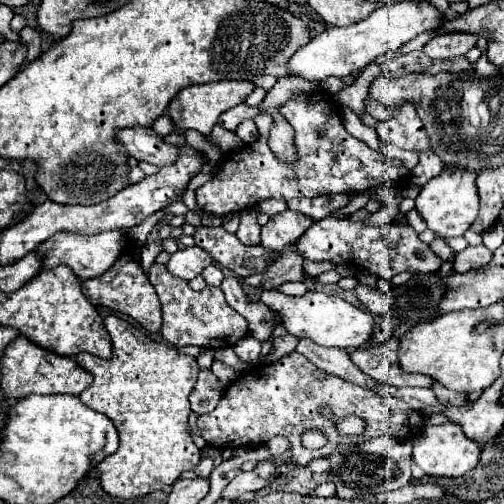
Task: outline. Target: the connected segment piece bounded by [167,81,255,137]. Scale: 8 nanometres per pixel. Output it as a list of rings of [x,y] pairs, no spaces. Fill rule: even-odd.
[[[217,81],[217,83],[191,85],[191,87],[185,87],[183,91],[177,93],[177,97],[169,103],[167,113],[171,115],[176,128],[184,130],[194,129],[199,131],[203,137],[209,137],[213,125],[217,123],[217,117],[223,111],[243,103],[253,93],[253,89],[255,89],[255,85],[251,81]]]

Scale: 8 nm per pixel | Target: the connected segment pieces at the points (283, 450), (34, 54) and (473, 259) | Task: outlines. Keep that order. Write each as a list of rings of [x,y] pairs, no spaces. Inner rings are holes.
[[[277,435],[277,437],[269,439],[269,443],[267,443],[267,445],[269,445],[271,453],[273,453],[273,455],[277,455],[277,457],[281,457],[281,459],[291,457],[291,443],[287,441],[287,437]]]
[[[25,27],[21,31],[21,41],[27,45],[29,49],[29,55],[27,55],[27,61],[33,61],[39,57],[41,53],[41,33],[37,29],[31,29],[31,27]]]
[[[485,245],[467,247],[467,249],[457,253],[457,257],[453,261],[453,271],[455,273],[467,273],[471,269],[481,269],[491,261],[491,257],[493,257],[493,253]]]

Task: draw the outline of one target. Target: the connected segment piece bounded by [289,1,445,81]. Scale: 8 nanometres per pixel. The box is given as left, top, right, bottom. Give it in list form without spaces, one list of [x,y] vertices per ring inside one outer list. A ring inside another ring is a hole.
[[[395,1],[393,5],[375,9],[369,19],[363,19],[359,23],[347,27],[327,27],[289,59],[289,69],[291,75],[303,77],[307,81],[325,81],[327,77],[353,75],[355,71],[365,69],[379,55],[397,51],[419,33],[437,29],[443,21],[445,17],[429,1]]]

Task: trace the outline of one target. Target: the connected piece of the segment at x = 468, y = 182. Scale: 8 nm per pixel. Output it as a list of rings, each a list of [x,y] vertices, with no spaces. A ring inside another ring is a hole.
[[[449,169],[449,173],[443,171],[439,177],[423,185],[421,193],[415,199],[415,209],[419,217],[427,223],[427,227],[435,233],[435,237],[439,239],[461,237],[473,225],[479,211],[475,177],[477,177],[475,173],[461,173],[461,169]]]

